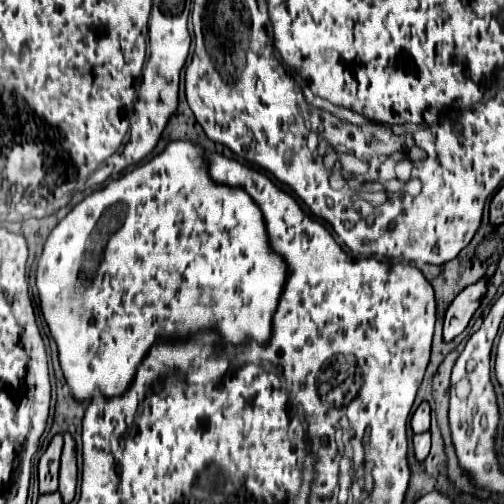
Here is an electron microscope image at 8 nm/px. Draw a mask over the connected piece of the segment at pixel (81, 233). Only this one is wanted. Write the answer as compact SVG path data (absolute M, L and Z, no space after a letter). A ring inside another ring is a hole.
M172 140L172 142L170 142L170 144L168 144L168 146L166 146L166 148L164 148L164 152L160 152L160 154L156 154L156 156L154 156L154 158L150 158L150 160L148 160L148 162L144 162L144 164L140 164L140 166L136 166L136 168L134 168L134 170L130 170L130 172L126 172L126 174L122 174L122 176L120 176L120 178L118 178L118 180L112 180L112 182L110 182L110 184L106 184L106 186L104 186L104 188L102 188L102 190L96 190L96 192L92 192L92 194L88 194L88 196L86 196L86 198L84 198L84 200L82 200L82 202L78 202L78 204L76 204L76 206L74 206L74 208L72 208L72 210L70 210L70 212L68 212L68 214L66 214L66 216L64 216L64 218L62 218L62 220L60 220L60 222L58 222L58 224L56 224L56 226L54 226L54 230L52 230L52 232L50 232L50 234L48 234L48 238L46 238L46 242L44 242L44 250L42 250L42 256L40 256L40 260L38 260L38 266L36 266L36 286L38 286L38 296L40 296L40 310L42 310L42 316L44 316L44 320L46 320L46 324L48 324L48 328L50 328L50 334L52 334L52 338L54 338L54 342L56 342L56 346L58 346L58 360L60 360L60 368L62 368L62 372L64 372L64 378L66 378L66 384L68 384L68 388L70 388L70 394L72 394L72 398L74 398L74 400L76 400L76 402L80 402L80 404L84 404L84 406L86 406L86 404L88 404L88 402L92 402L92 396L94 396L94 394L96 394L96 392L100 392L100 394L102 394L102 396L106 396L106 398L112 398L112 396L122 396L122 394L124 394L124 392L126 392L126 390L128 390L128 386L130 386L130 384L132 384L132 380L134 380L134 374L136 374L136 370L138 370L138 366L140 366L140 362L142 362L142 358L144 358L144 356L146 356L146 354L148 354L148 350L150 350L150 348L152 348L152 344L154 344L154 342L156 342L156 340L160 340L160 338L168 338L168 340L186 340L186 338L190 338L190 336L192 336L192 334L196 334L196 332L200 332L200 330L216 330L216 332L218 332L218 334L220 334L220 346L222 346L222 347L224 347L224 348L225 348L225 347L227 347L227 346L228 346L228 345L229 345L229 344L230 344L230 345L231 345L231 344L232 344L232 346L239 346L239 345L240 345L240 346L244 346L244 344L246 344L246 342L248 342L248 340L254 340L254 342L258 342L258 344L266 344L266 342L268 342L268 338L270 338L270 324L272 324L272 316L274 316L274 312L276 312L276 306L278 306L278 300L280 300L280 294L282 294L282 290L284 290L284 282L286 282L286 262L284 262L284 258L282 258L282 256L280 256L280 254L276 254L276 252L274 252L274 250L272 250L272 246L270 246L270 240L268 240L268 232L266 232L266 224L264 224L264 216L262 216L262 210L260 210L260 206L258 206L258 204L256 204L256 202L254 202L254 200L252 200L252 198L250 198L250 196L248 196L248 194L246 194L246 192L244 192L244 190L242 190L242 188L240 188L240 186L226 186L226 184L218 184L218 182L214 182L214 180L212 180L212 178L210 178L210 174L208 174L208 162L204 162L204 160L206 160L206 154L204 154L204 148L200 148L200 146L198 146L198 144L196 144L196 142L186 142L186 140ZM90 240L93 240L93 242L92 242L92 243L93 243L93 248L92 248L92 246L91 246L91 248L90 248L90 250L89 250L89 251L92 251L92 252L93 252L93 250L95 250L95 249L96 249L96 248L97 248L97 250L98 250L98 251L100 251L100 252L102 252L102 253L101 253L101 255L100 255L100 256L99 256L99 254L97 254L97 255L96 255L96 254L95 254L95 256L94 256L94 254L90 254L90 252L89 252L89 256L92 256L92 266L98 266L98 264L99 264L99 263L98 263L98 262L100 262L100 268L98 268L98 272L96 272L96 276L94 276L94 280L92 280L92 284L90 284L90 288L88 288L88 290L92 290L92 292L90 292L90 294L76 294L76 266L80 266L80 270L82 270L82 264L84 264L84 256L86 256L86 250L88 250L88 244L90 244Z

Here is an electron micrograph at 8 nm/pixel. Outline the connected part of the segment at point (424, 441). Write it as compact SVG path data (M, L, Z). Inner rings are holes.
M424 432L424 434L416 434L412 438L412 444L414 444L414 456L418 462L422 462L428 452L430 452L430 432Z

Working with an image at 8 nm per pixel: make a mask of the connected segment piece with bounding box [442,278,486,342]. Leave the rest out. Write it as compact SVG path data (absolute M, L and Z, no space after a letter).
M482 278L476 284L472 284L466 290L462 290L452 300L452 304L448 306L446 316L444 316L444 332L442 332L444 342L450 342L460 332L464 332L464 328L468 326L472 314L476 312L478 304L480 304L480 298L484 296L484 292L486 292L486 280Z

